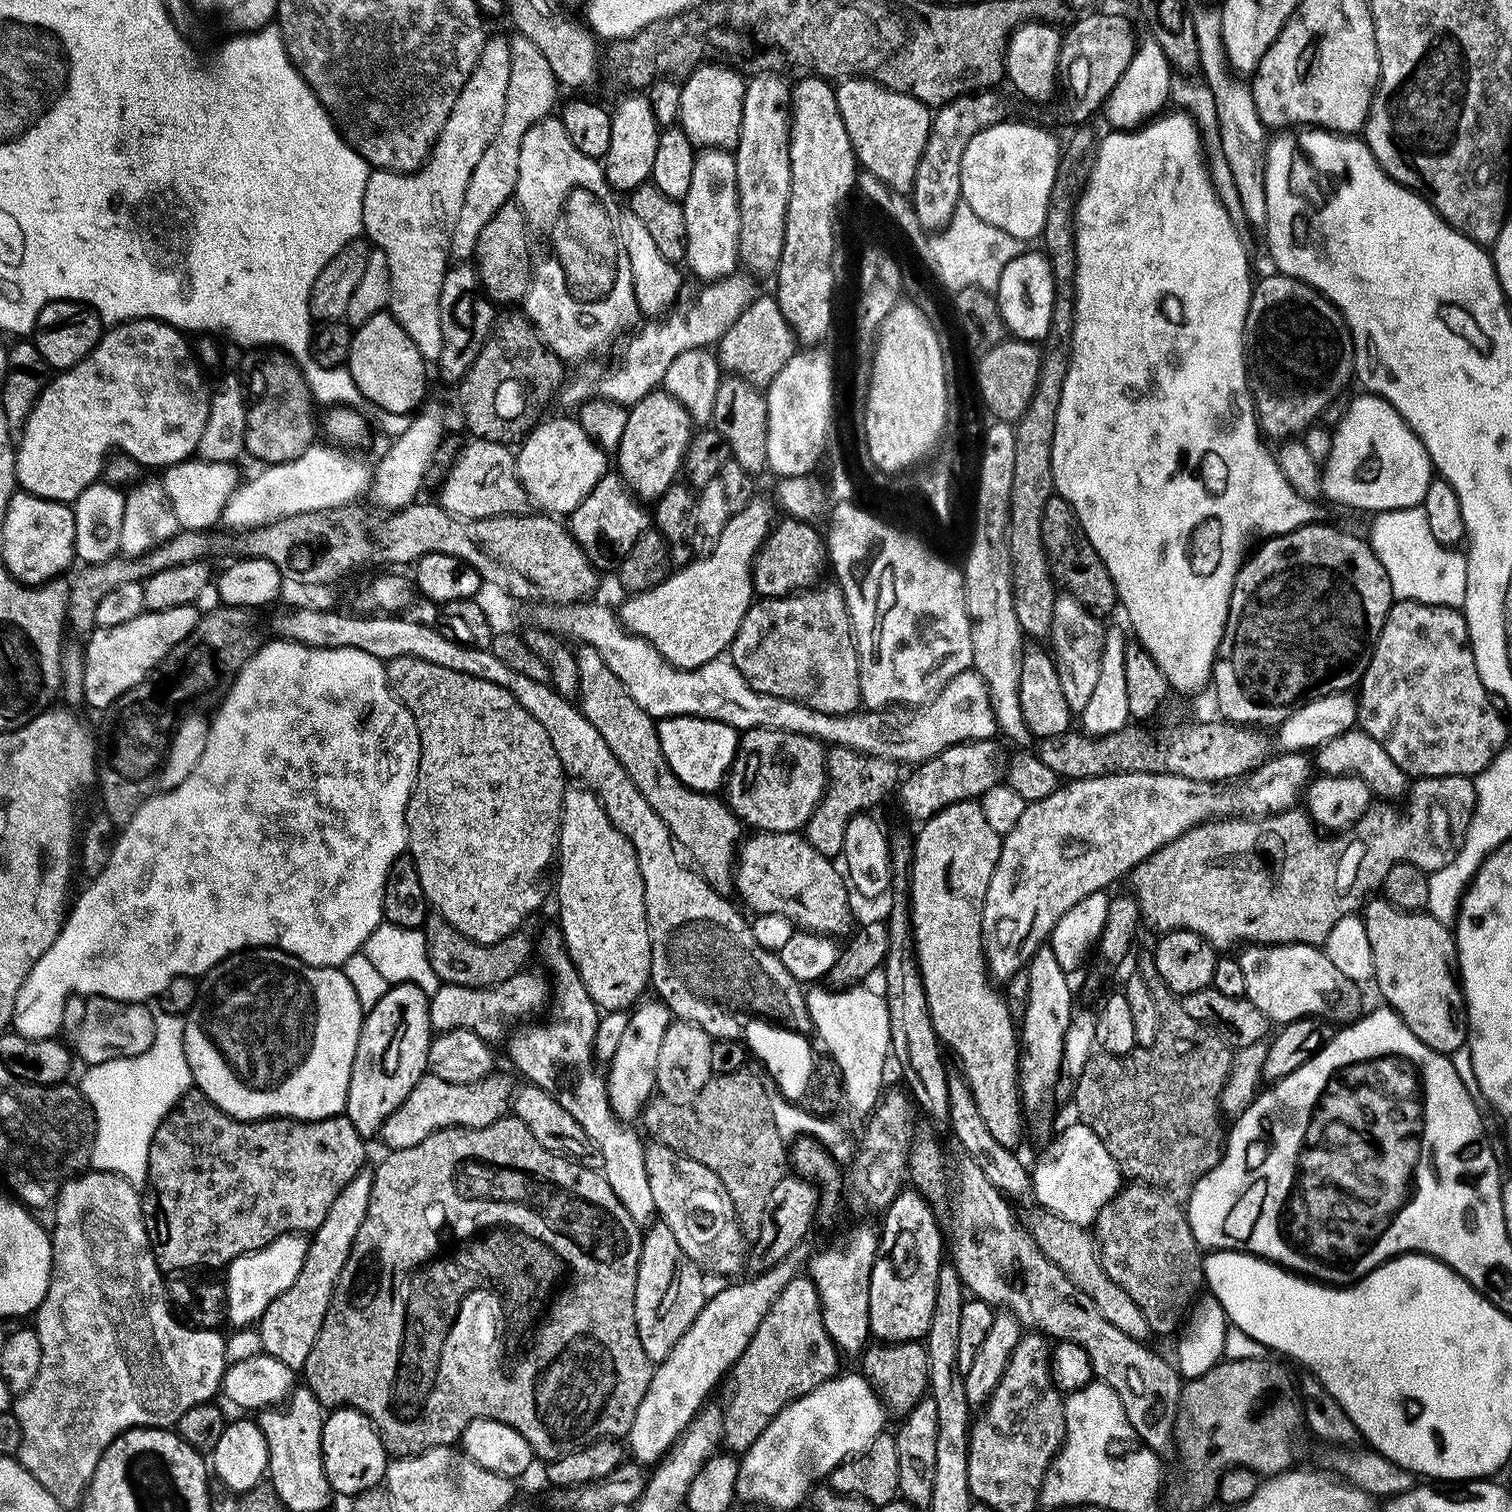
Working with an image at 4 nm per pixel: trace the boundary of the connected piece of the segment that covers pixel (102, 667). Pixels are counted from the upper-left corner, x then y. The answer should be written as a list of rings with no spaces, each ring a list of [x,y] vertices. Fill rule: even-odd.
[[[191,604],[174,606],[170,610],[147,611],[144,610],[128,622],[116,626],[96,627],[87,635],[86,646],[83,647],[83,701],[85,704],[106,710],[122,694],[134,687],[139,687],[149,674],[162,662],[175,646],[180,646],[197,631],[196,626],[200,620],[199,607]]]

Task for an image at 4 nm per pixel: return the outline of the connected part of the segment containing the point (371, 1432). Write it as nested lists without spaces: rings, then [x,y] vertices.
[[[334,1408],[325,1415],[322,1426],[322,1462],[329,1489],[333,1493],[341,1492],[347,1498],[355,1498],[381,1487],[390,1454],[369,1416],[356,1408]]]

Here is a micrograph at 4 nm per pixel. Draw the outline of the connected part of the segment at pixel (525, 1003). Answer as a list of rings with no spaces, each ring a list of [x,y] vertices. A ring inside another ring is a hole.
[[[528,971],[515,972],[506,982],[490,988],[467,988],[457,984],[441,983],[438,991],[428,1002],[428,1013],[433,1029],[437,1033],[442,1033],[455,1028],[465,1028],[481,1036],[483,1040],[495,1042],[500,1035],[501,1037],[505,1035],[504,1024],[515,1025],[525,1018],[535,1017],[532,1015],[542,1011],[544,1007],[544,1011],[549,1007],[549,977],[543,971],[540,971],[541,973]],[[523,1016],[528,1017],[523,1018]],[[515,1020],[520,1021],[515,1022]]]

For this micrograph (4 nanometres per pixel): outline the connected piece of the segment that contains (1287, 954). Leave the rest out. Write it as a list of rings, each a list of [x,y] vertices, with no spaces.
[[[1248,944],[1241,948],[1244,949],[1238,952],[1238,959],[1246,981],[1246,999],[1254,1002],[1254,1006],[1258,1006],[1273,1025],[1283,1026],[1307,1016],[1351,1022],[1361,1015],[1361,985],[1341,974],[1334,962],[1326,958],[1323,947],[1314,944]]]

